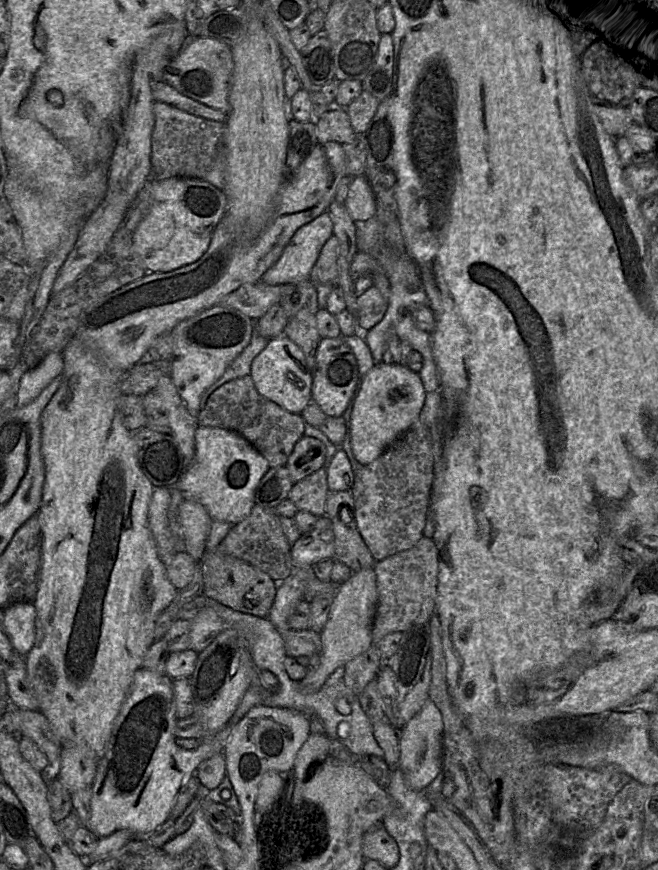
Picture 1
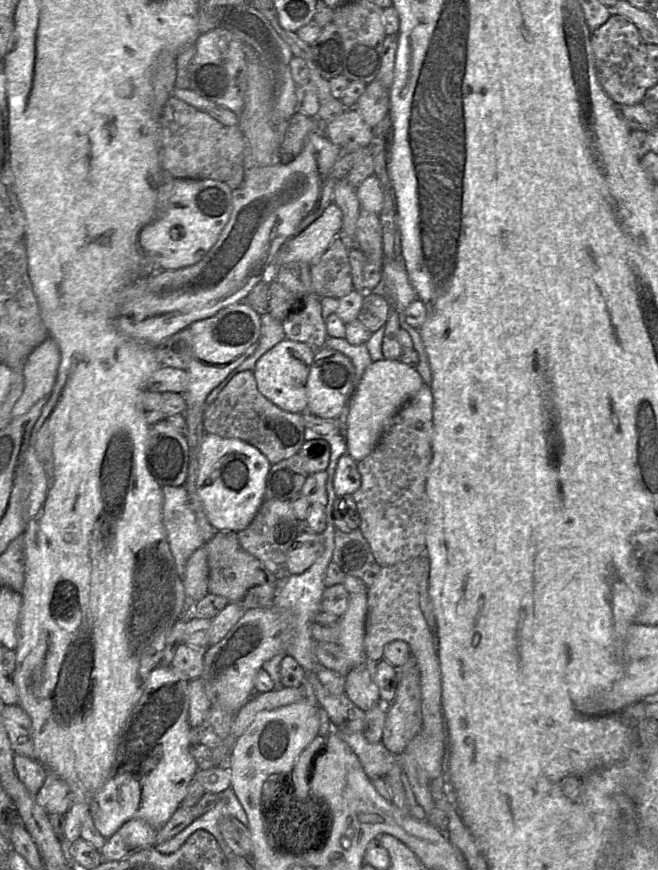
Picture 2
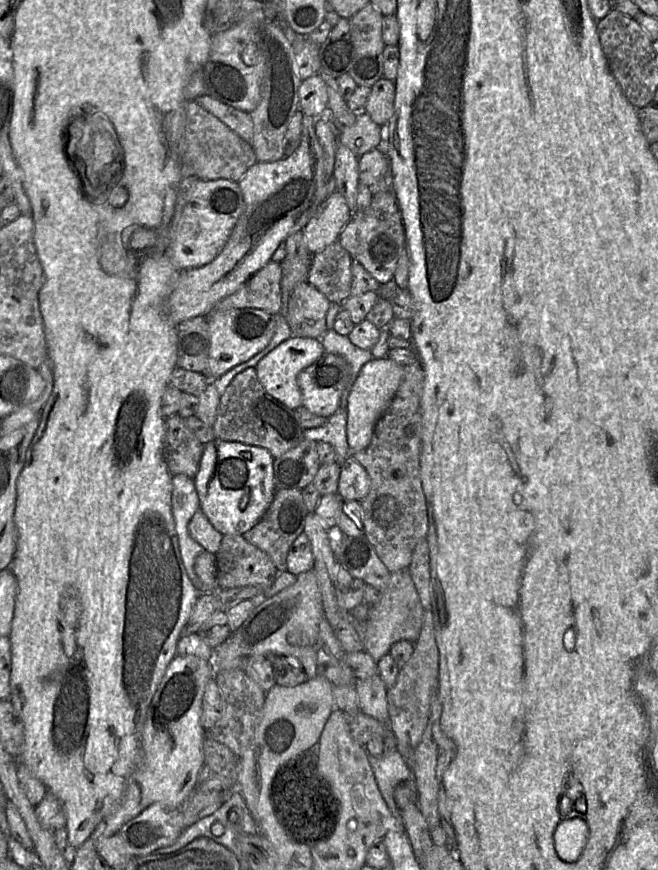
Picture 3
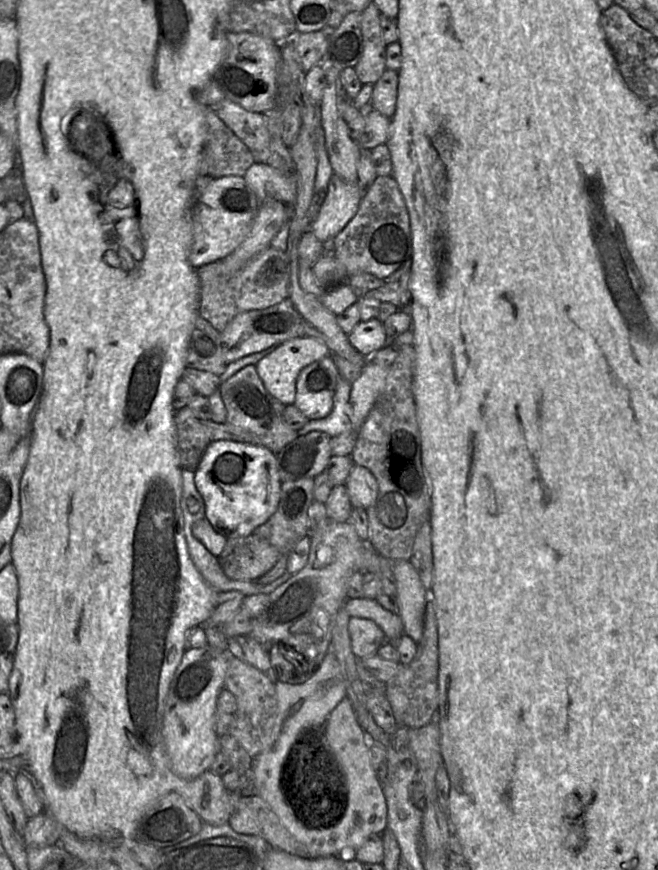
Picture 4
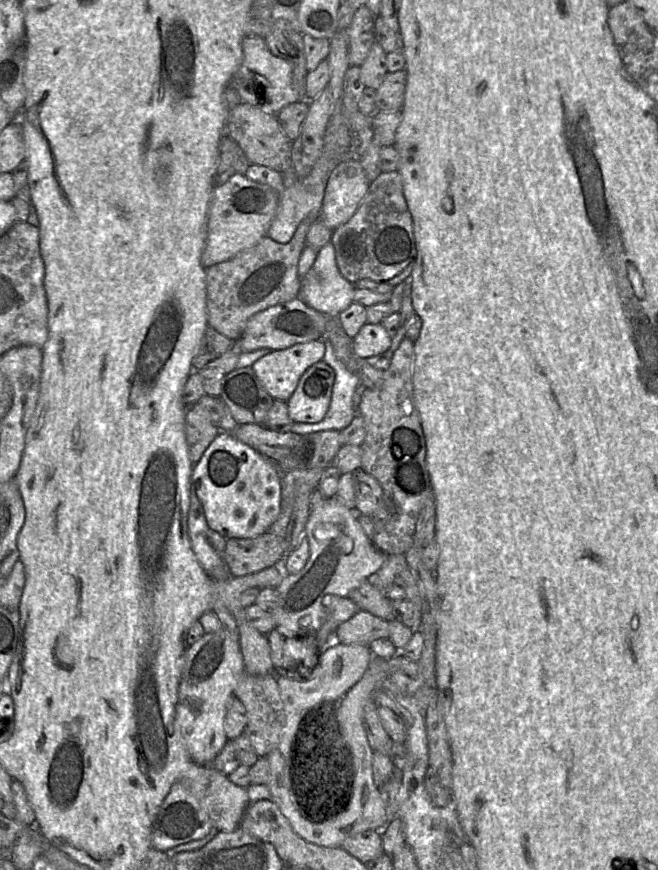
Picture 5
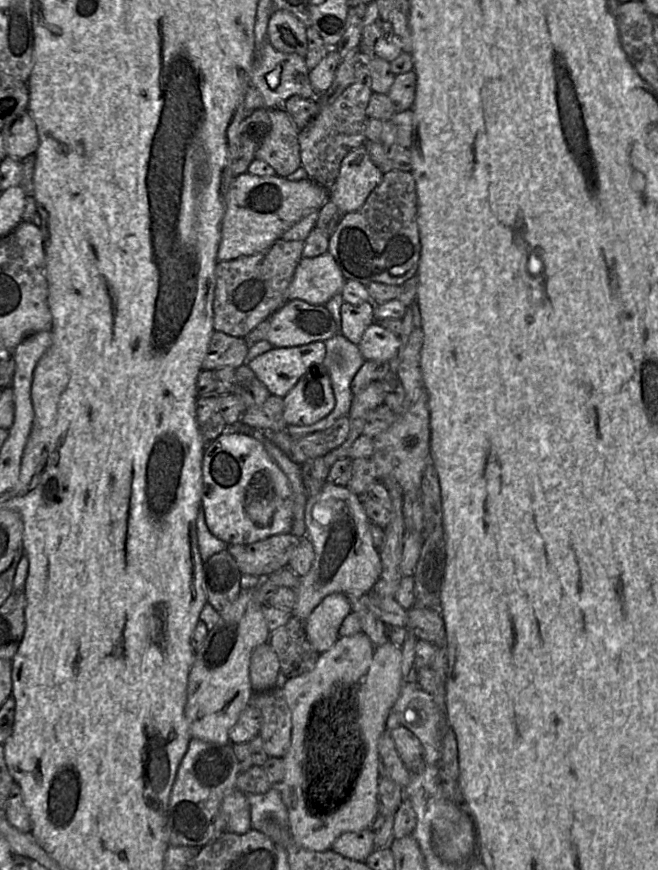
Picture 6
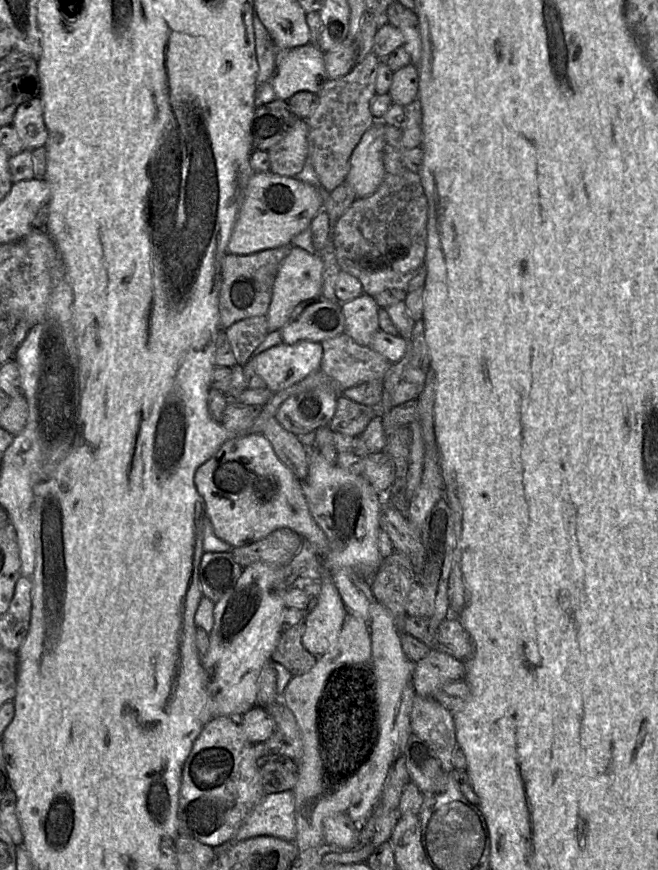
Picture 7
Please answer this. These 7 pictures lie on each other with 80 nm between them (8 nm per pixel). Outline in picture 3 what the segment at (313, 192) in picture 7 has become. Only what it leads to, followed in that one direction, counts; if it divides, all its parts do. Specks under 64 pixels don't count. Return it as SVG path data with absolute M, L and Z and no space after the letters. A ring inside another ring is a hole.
M184 176L168 233L164 236L165 252L177 270L193 269L211 262L223 249L238 219L244 211L244 199L238 182L227 179L201 180Z

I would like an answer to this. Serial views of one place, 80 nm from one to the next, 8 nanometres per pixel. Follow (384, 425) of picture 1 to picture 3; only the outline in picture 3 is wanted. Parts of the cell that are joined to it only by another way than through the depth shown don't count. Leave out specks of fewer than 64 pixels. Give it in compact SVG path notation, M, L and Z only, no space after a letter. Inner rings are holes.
M389 357L371 359L360 370L347 398L346 436L350 454L367 448L376 422L395 396L404 376L404 366Z

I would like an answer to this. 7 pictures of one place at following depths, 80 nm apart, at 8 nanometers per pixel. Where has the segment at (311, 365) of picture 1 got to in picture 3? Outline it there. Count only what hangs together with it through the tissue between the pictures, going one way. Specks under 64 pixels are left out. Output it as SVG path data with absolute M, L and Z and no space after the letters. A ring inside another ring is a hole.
M308 281L298 283L288 299L285 319L293 337L309 337L321 339L328 331L326 313L330 301Z

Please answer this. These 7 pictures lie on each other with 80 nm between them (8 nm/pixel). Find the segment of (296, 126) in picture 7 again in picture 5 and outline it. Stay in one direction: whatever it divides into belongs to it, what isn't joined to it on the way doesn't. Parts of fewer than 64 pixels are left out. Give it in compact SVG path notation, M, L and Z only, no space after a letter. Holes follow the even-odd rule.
M246 103L229 108L226 131L240 146L251 164L257 164L284 173L292 169L292 141L282 131L278 117Z

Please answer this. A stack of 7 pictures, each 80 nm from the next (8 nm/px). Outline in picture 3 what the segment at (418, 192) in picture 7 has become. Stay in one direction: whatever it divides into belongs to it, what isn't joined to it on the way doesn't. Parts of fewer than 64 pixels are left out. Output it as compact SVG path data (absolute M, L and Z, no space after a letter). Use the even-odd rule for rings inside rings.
M383 189L373 194L366 209L353 212L338 242L380 284L392 280L399 256L405 248L405 230L394 193L390 189Z

